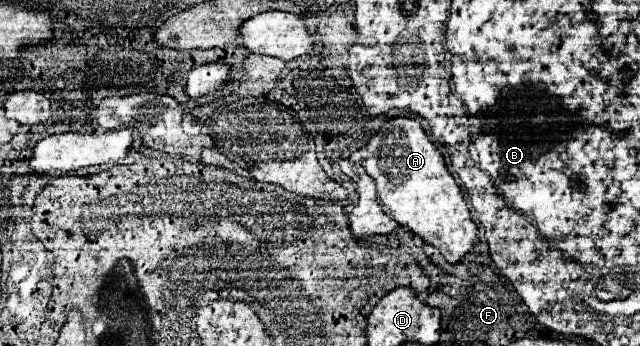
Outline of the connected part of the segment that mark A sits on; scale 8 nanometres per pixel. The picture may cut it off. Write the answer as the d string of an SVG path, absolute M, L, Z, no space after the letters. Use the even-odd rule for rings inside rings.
M400 116L386 120L380 132L362 150L354 152L350 160L364 166L376 182L378 198L390 218L418 234L426 244L436 246L450 264L460 262L472 250L478 226L470 218L462 188L448 172L444 156L430 142L416 118Z

